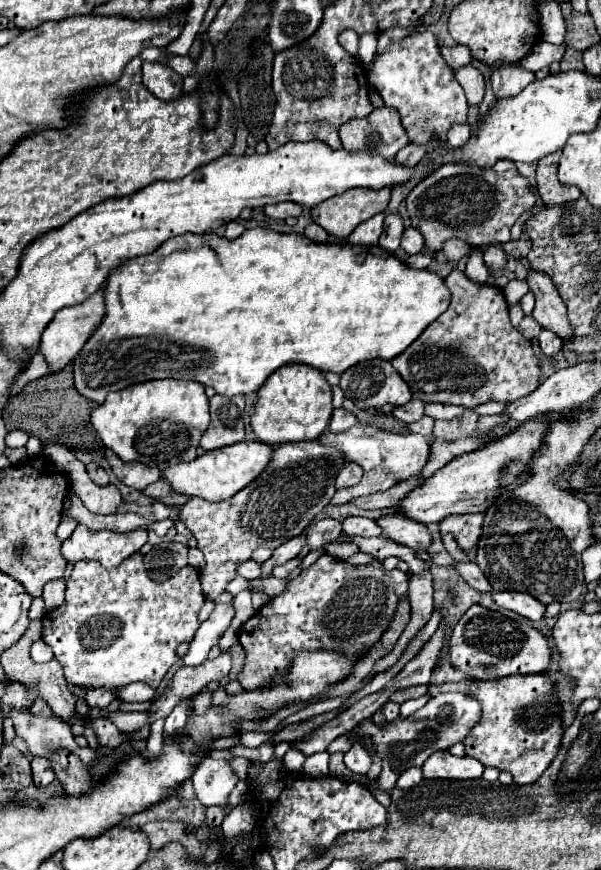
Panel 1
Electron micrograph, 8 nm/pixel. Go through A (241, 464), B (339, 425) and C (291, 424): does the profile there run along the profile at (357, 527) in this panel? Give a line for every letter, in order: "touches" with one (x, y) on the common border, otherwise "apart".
A: apart
B: apart
C: apart

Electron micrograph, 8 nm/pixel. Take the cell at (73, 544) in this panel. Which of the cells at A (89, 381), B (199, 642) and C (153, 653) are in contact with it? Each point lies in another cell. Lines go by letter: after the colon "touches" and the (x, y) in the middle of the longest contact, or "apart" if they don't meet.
A: apart
B: apart
C: touches (102, 564)

